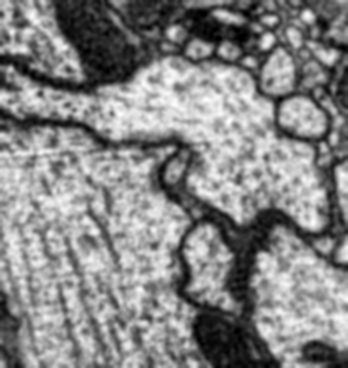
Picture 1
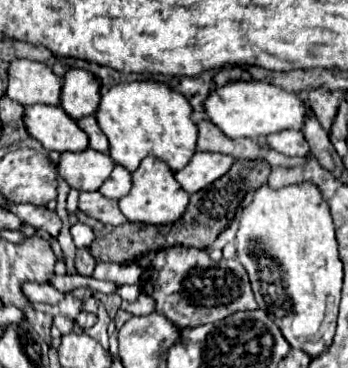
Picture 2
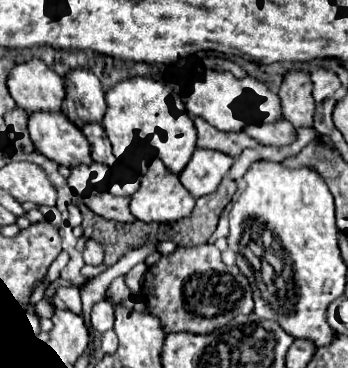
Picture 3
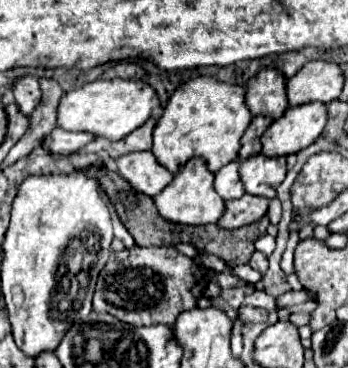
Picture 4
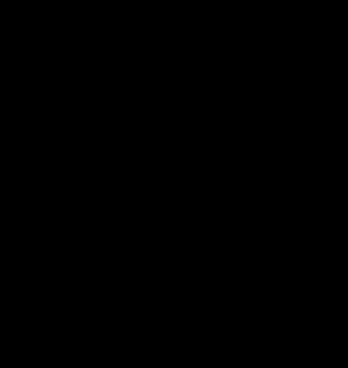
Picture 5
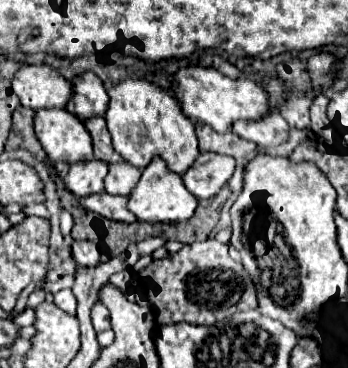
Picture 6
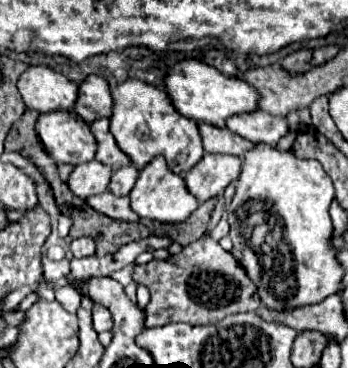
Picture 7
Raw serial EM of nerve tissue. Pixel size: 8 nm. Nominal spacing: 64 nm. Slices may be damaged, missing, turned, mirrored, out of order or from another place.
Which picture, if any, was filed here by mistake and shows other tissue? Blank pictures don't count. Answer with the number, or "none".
1

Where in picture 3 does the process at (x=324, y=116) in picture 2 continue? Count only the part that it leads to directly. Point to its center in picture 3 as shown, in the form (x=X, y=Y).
(x=326, y=83)

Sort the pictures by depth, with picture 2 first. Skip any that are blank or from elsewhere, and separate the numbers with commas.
2, 4, 3, 6, 7

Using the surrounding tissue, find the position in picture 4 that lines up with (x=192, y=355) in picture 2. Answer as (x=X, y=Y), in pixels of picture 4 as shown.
(x=154, y=357)

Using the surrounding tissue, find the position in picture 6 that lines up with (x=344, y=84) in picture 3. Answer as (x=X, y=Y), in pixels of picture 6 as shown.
(x=342, y=83)

